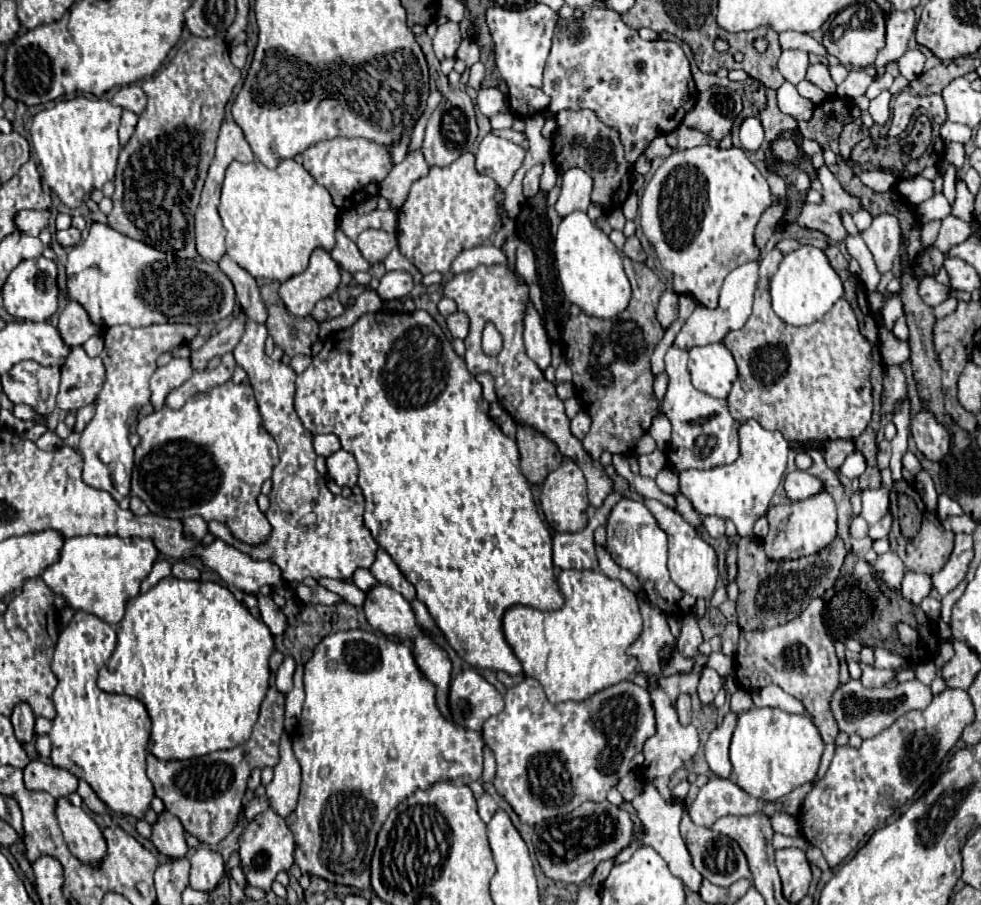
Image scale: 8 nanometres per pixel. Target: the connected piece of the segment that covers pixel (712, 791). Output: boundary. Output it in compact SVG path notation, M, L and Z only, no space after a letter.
M713 777L701 787L697 799L689 807L689 817L695 825L711 827L723 815L755 815L761 813L761 803L747 795L737 783Z

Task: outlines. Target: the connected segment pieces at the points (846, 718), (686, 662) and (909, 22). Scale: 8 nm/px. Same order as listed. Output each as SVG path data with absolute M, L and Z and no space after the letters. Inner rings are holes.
M851 679L849 683L841 685L835 691L835 697L831 701L831 709L835 713L839 731L845 731L847 735L859 733L863 739L867 739L867 737L875 737L875 733L881 733L883 729L887 729L887 725L893 725L895 719L901 717L903 713L907 713L911 709L925 709L931 703L931 699L933 699L931 687L921 683L919 679L899 683L895 689L889 689L889 687L865 689L861 685L861 681Z
M639 605L643 617L643 633L641 637L627 649L627 655L633 655L639 661L639 671L655 677L671 677L671 675L687 675L691 673L695 661L691 657L683 657L677 649L677 639L671 635L665 613L659 613L655 605Z
M893 11L891 19L887 21L887 37L885 37L885 47L879 51L875 69L879 77L885 73L885 65L889 61L897 61L905 51L907 43L915 31L915 13L913 11Z

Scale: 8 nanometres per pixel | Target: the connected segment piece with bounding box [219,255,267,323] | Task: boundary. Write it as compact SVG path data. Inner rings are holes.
M227 255L219 261L219 267L231 279L235 293L237 293L237 301L241 303L241 307L245 309L249 319L253 319L257 323L265 323L267 321L267 305L261 303L261 295L259 295L259 287L255 283L255 279L245 269L235 265Z

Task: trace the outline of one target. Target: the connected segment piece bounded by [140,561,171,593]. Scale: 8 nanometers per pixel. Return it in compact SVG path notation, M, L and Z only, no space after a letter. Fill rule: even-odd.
M157 561L155 567L153 567L153 571L149 573L149 577L141 583L140 593L147 592L159 579L169 577L169 575L171 575L171 565L167 561Z

